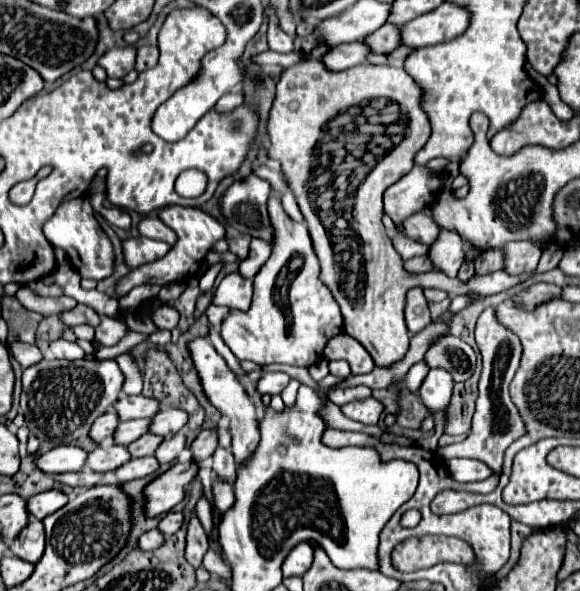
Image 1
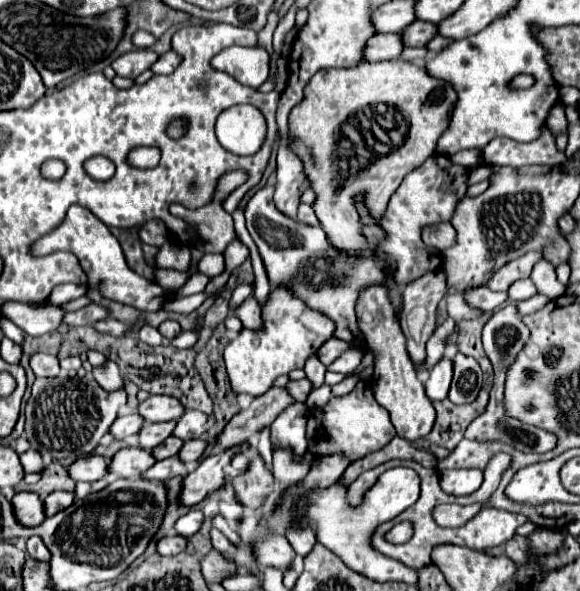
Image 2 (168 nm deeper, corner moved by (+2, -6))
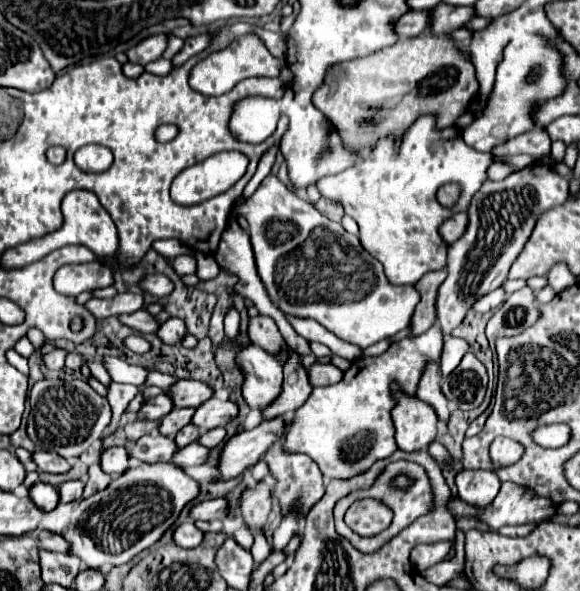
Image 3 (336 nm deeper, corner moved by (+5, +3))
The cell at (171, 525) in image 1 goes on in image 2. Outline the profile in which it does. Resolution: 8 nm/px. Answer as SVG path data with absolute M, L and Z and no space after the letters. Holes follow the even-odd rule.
M191 509L187 515L183 515L177 523L175 523L175 531L183 537L191 537L193 533L197 533L203 525L203 511L197 511L197 509Z

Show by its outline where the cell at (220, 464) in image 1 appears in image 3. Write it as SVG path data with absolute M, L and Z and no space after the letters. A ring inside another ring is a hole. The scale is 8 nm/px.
M243 525L238 531L235 532L234 539L238 544L240 544L243 548L246 548L250 551L252 544L254 542L254 536L252 533L252 530L246 526Z

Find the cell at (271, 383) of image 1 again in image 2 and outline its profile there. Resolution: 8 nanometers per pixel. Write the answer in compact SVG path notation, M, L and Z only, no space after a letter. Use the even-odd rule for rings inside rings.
M301 379L301 381L291 381L287 385L289 393L297 399L297 401L307 401L307 395L313 391L313 383L309 379Z

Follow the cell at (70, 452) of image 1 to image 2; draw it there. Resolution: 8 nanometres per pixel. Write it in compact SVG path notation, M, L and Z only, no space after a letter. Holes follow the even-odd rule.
M85 455L69 467L69 475L75 481L99 481L107 475L107 459L101 455Z

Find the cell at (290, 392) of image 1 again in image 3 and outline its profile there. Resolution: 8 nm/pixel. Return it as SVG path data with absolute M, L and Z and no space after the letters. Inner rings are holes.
M286 432L268 448L268 452L264 454L264 460L268 462L268 468L274 476L274 492L276 492L276 498L280 500L282 504L282 514L288 512L288 508L292 504L300 504L302 512L306 514L314 502L318 502L322 498L322 492L324 492L324 478L322 478L322 472L318 468L318 464L314 464L314 460L310 460L310 456L306 454L298 454L298 452L288 452L284 450L284 440L286 440Z

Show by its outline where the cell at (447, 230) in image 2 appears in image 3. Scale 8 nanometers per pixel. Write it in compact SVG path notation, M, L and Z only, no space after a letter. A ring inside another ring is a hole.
M458 212L454 216L450 216L442 226L440 226L440 236L452 244L454 240L458 240L458 236L462 236L462 232L466 230L466 212Z

